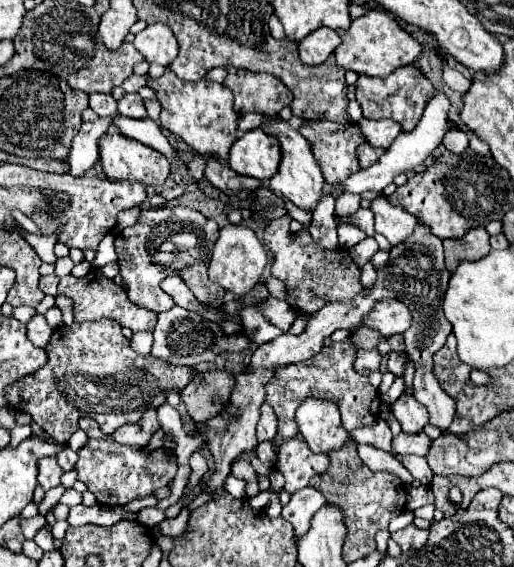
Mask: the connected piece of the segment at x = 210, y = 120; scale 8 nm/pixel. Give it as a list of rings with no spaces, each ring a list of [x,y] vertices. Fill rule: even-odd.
[[[169,68],[163,76],[151,78],[149,86],[157,90],[157,100],[163,106],[161,112],[161,128],[171,130],[177,138],[181,138],[193,152],[227,160],[233,142],[237,140],[237,124],[239,114],[233,110],[233,92],[217,82],[181,82]]]

